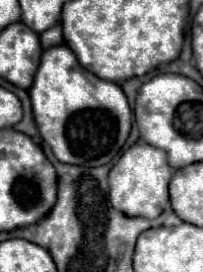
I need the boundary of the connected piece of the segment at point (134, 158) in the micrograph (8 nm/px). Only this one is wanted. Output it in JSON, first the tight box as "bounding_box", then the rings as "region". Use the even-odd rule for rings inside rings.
{"bounding_box":[108,145,172,219],"region":[[[132,145],[122,153],[118,163],[108,173],[110,183],[110,203],[114,209],[128,217],[156,219],[164,205],[168,203],[168,181],[172,177],[172,167],[166,161],[166,153],[152,145]]]}

